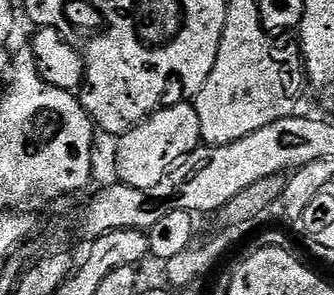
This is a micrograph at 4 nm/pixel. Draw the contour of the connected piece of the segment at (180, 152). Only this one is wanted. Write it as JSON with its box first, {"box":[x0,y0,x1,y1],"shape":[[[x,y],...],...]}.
{"box":[115,103,202,190],"shape":[[[195,103],[172,104],[161,106],[155,112],[149,114],[145,120],[133,124],[128,131],[119,137],[116,144],[116,176],[115,179],[126,186],[134,186],[138,190],[150,190],[150,186],[156,186],[162,182],[162,178],[177,164],[183,156],[190,154],[195,148],[201,147],[202,126],[198,122],[198,110]]]}

